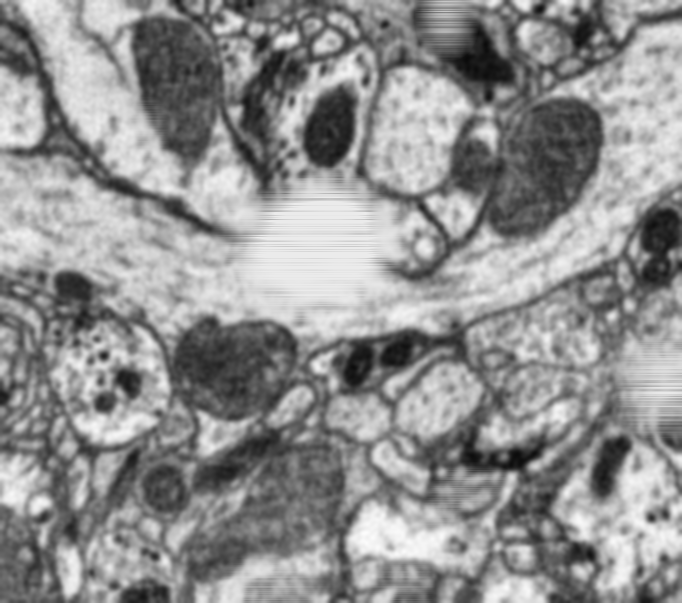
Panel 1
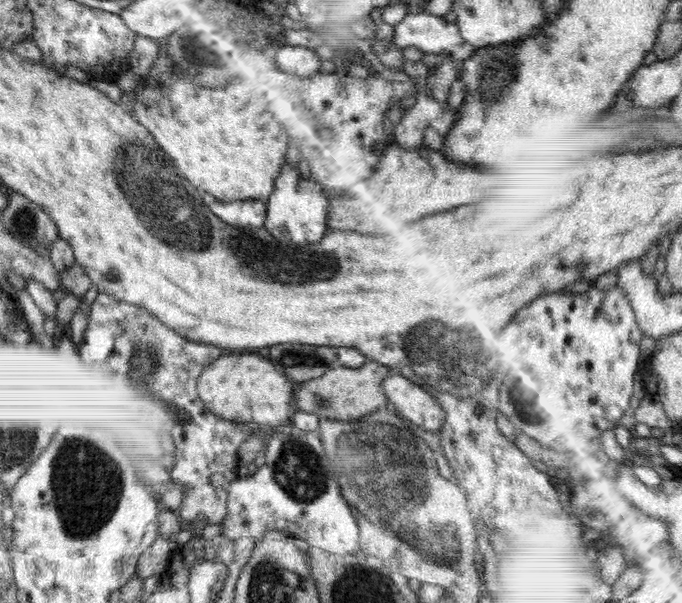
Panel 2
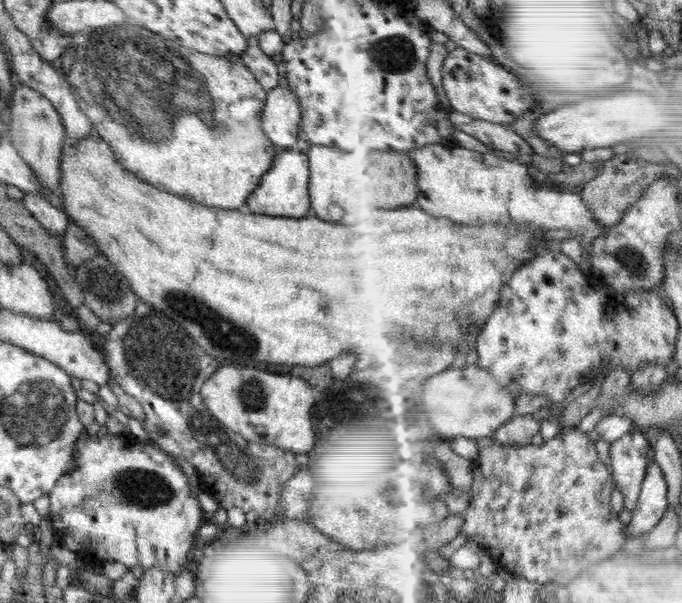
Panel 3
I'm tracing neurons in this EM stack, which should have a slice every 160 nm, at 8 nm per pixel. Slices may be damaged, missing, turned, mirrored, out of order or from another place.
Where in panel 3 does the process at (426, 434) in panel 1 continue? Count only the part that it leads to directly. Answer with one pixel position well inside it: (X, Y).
(270, 410)

